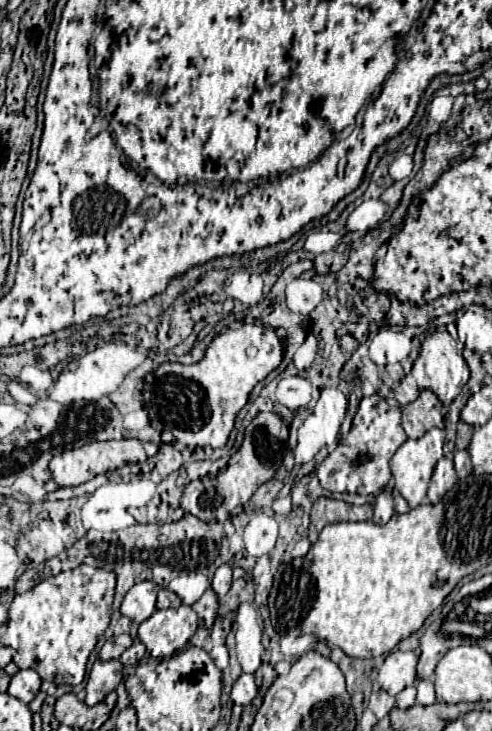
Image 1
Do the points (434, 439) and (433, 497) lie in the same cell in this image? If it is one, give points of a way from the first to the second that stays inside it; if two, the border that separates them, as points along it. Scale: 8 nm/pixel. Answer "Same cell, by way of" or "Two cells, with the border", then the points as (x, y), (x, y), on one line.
Two cells, with the border (426, 501), (428, 489), (430, 487), (430, 479), (432, 479), (435, 466), (438, 464), (438, 461), (442, 457), (444, 457)

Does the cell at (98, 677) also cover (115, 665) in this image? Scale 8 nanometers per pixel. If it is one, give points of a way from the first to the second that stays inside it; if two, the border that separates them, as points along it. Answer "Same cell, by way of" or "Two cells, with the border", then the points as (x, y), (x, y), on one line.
Same cell, by way of (106, 671)

